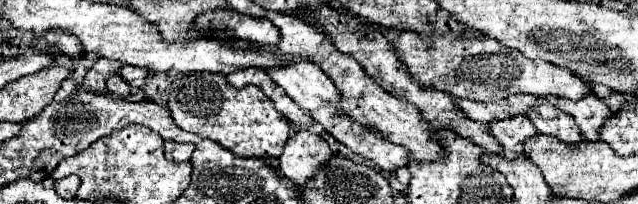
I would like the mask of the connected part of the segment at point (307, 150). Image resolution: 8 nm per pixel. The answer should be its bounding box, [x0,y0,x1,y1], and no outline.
[278,130,332,186]

